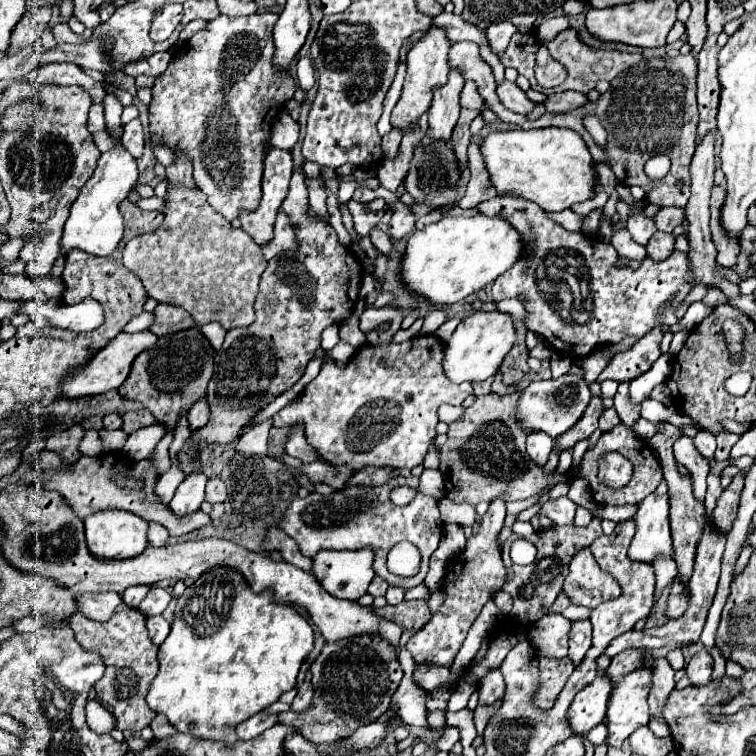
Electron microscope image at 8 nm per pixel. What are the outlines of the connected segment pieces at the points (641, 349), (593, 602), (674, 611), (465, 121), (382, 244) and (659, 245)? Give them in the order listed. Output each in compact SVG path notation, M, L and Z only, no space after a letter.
M654 328L644 338L640 338L632 350L616 354L610 360L610 364L602 370L602 374L596 378L596 382L604 382L604 380L630 382L640 374L648 372L648 368L652 368L652 364L660 356L660 340L662 340L662 332L660 328Z
M588 548L578 552L570 562L570 574L564 580L562 592L572 604L586 608L596 608L598 604L620 596L616 580L598 568Z
M674 580L672 588L670 588L670 596L668 596L668 608L666 608L666 616L670 620L680 618L686 612L686 604L688 604L688 594L686 588L682 588L682 584L678 584L678 580Z
M460 110L460 120L458 120L458 124L454 128L454 134L452 134L452 150L456 154L460 172L464 172L464 168L468 166L466 148L468 148L468 142L470 142L470 122L478 114L480 114L480 110Z
M372 228L368 236L370 236L372 244L374 244L382 254L388 254L388 252L392 250L392 242L390 242L390 238L388 238L380 228Z
M656 232L646 244L646 252L648 252L648 258L652 260L666 260L674 252L674 236Z

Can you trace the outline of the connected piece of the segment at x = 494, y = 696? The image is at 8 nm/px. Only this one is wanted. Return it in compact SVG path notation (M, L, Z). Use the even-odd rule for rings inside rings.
M500 668L490 670L480 682L478 682L478 702L484 706L494 706L500 698L504 698L506 685Z

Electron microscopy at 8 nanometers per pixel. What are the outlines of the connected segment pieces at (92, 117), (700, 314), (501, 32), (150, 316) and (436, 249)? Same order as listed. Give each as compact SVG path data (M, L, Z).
M93 103L90 107L87 120L87 129L91 133L106 130L104 122L104 107L102 104Z
M694 302L688 310L686 310L686 316L682 318L682 322L680 324L674 324L670 326L670 331L673 333L678 332L680 330L680 326L682 328L686 328L686 330L692 330L694 326L698 326L710 312L712 312L714 308L712 306L706 306L704 302Z
M502 22L502 24L490 24L488 28L488 40L490 40L490 48L492 52L498 52L502 54L512 38L512 34L516 32L514 24L510 22Z
M143 311L140 315L132 318L123 328L123 332L135 333L148 329L154 321L154 313Z
M446 216L410 234L400 264L400 278L412 294L428 300L432 306L450 306L492 284L502 272L512 268L518 256L522 256L522 238L500 216Z

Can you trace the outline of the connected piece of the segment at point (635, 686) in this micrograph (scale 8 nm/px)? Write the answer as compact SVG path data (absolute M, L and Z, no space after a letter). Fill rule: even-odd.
M638 668L628 676L622 676L610 692L608 710L606 710L606 726L608 738L606 742L614 748L622 746L622 742L640 726L648 724L648 690L650 690L650 668Z

